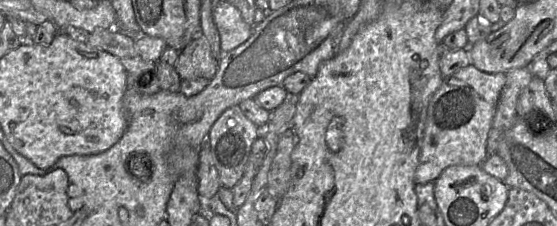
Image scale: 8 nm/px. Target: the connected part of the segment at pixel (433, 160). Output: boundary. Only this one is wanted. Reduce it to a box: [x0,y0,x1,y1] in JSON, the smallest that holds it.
[415,64,505,184]

